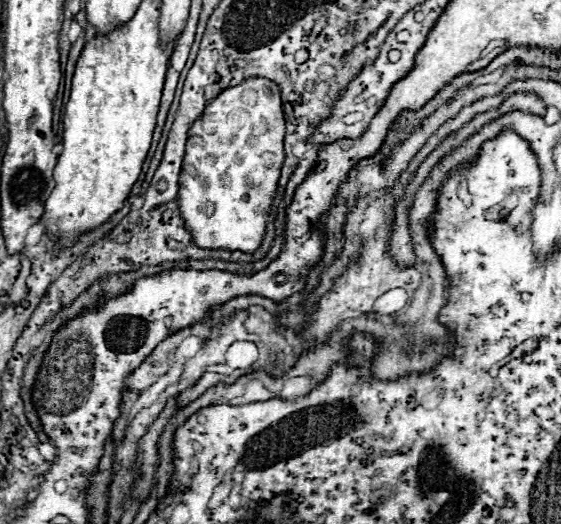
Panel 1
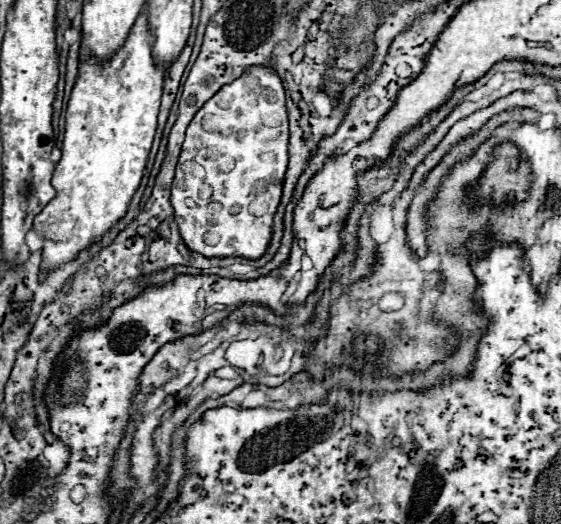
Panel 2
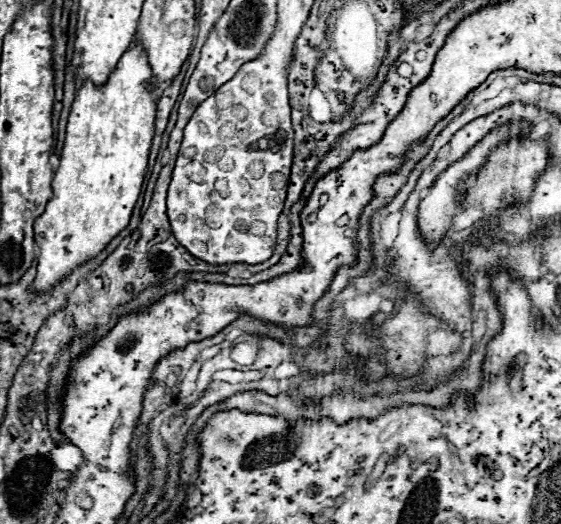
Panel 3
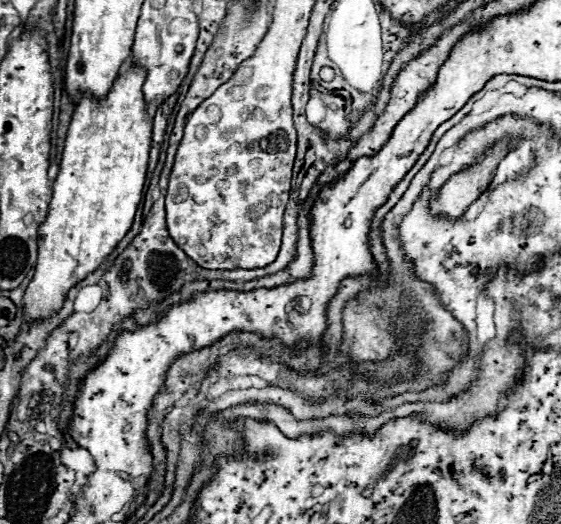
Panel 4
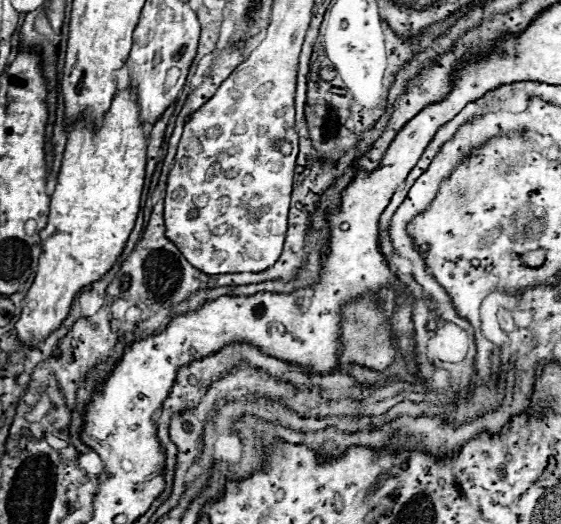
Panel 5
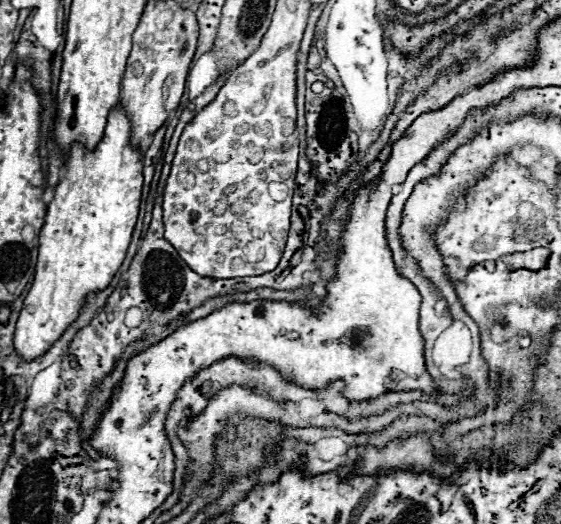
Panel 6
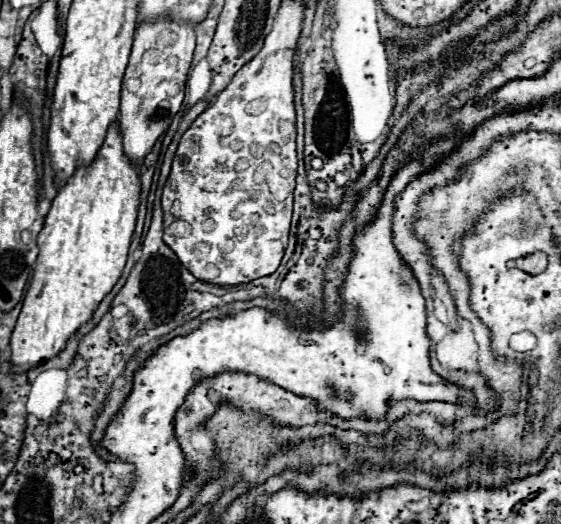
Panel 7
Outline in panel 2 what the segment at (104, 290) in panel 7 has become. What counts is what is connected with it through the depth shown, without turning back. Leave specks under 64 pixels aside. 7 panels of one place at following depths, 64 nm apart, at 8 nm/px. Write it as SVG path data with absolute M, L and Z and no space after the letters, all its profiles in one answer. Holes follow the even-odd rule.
M144 14L138 16L124 46L114 54L110 62L106 62L104 66L96 60L80 64L78 78L66 110L62 158L56 164L52 176L56 198L50 200L48 206L34 218L34 230L40 232L42 238L46 238L42 246L42 272L50 272L50 268L60 268L62 264L68 264L70 260L74 260L74 256L78 256L78 252L98 242L126 216L132 196L144 176L146 160L154 140L162 84L164 72L152 60L152 34L148 32Z

